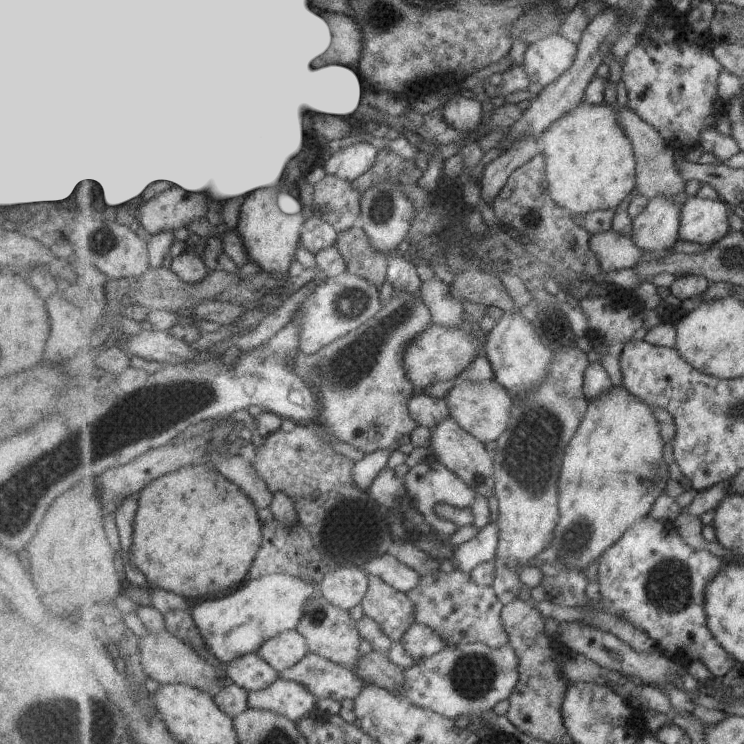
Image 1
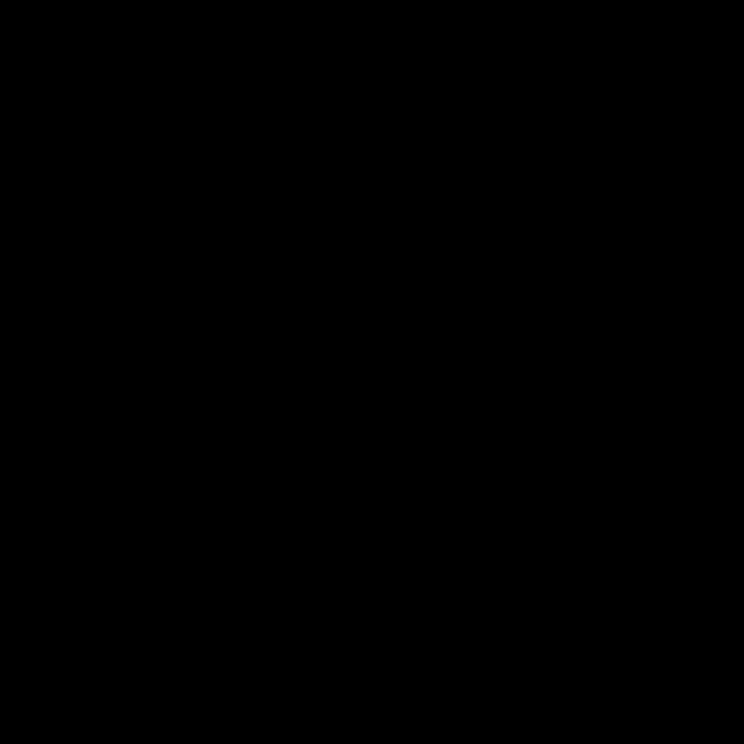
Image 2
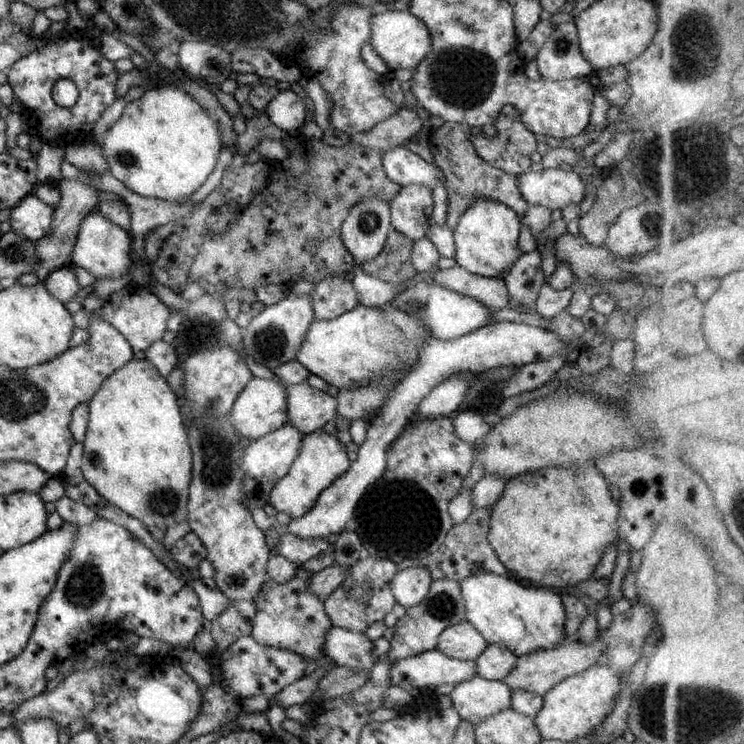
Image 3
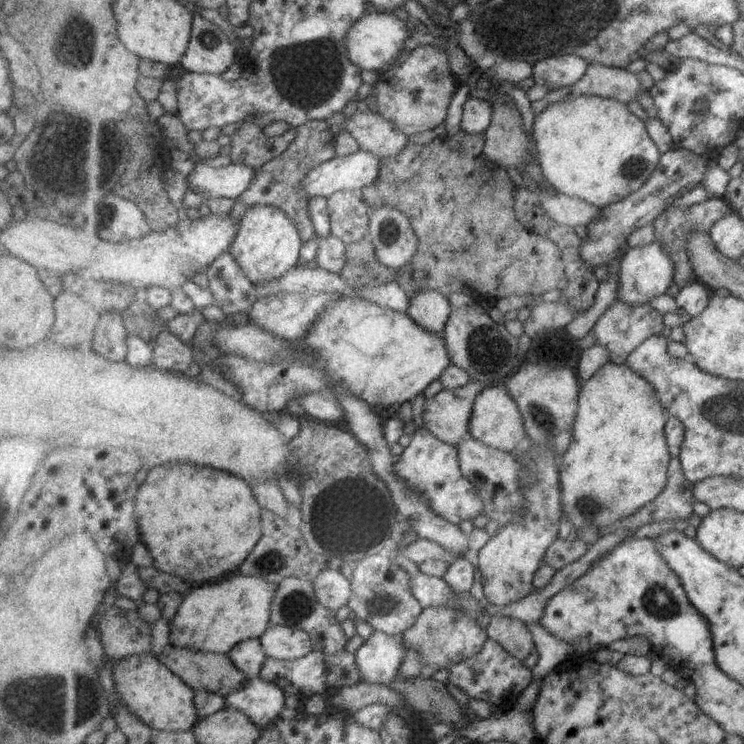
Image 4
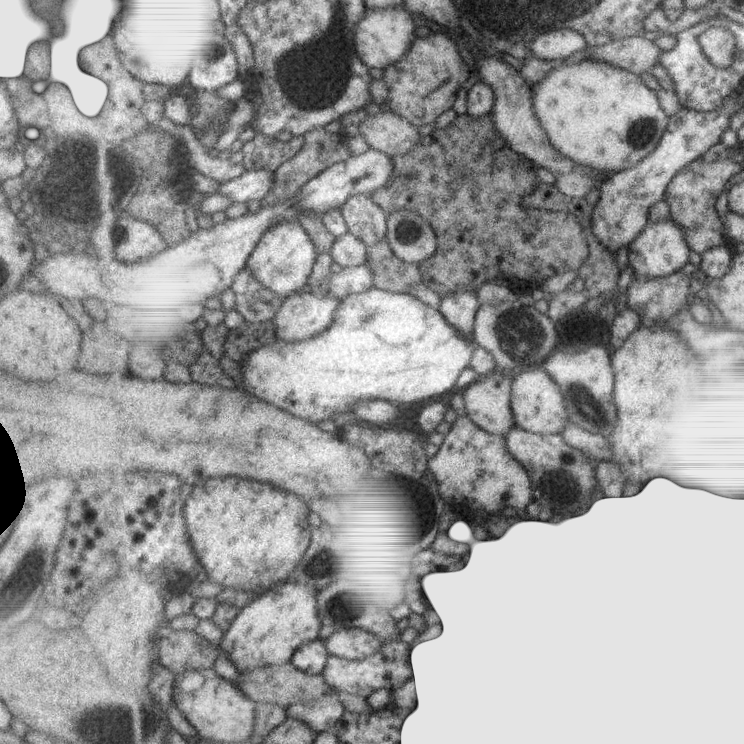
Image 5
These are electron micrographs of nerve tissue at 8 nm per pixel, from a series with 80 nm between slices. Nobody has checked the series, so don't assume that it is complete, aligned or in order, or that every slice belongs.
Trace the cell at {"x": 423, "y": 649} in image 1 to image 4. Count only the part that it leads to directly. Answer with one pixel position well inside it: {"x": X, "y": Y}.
{"x": 379, "y": 660}

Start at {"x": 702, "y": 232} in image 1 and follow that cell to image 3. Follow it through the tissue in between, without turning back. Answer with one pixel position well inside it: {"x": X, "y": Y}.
{"x": 30, "y": 218}

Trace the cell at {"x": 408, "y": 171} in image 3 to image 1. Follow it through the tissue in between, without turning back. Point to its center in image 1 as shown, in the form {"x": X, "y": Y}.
{"x": 351, "y": 163}

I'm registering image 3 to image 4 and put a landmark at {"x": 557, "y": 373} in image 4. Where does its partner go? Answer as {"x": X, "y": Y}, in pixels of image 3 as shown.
{"x": 195, "y": 365}

